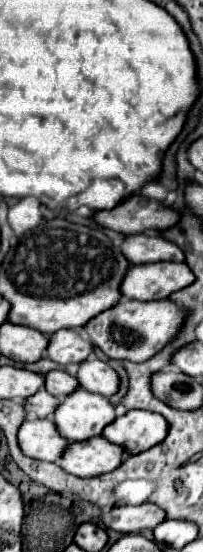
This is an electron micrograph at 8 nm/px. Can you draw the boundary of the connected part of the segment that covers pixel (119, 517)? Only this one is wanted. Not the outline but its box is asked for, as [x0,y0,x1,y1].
[102,504,166,534]

